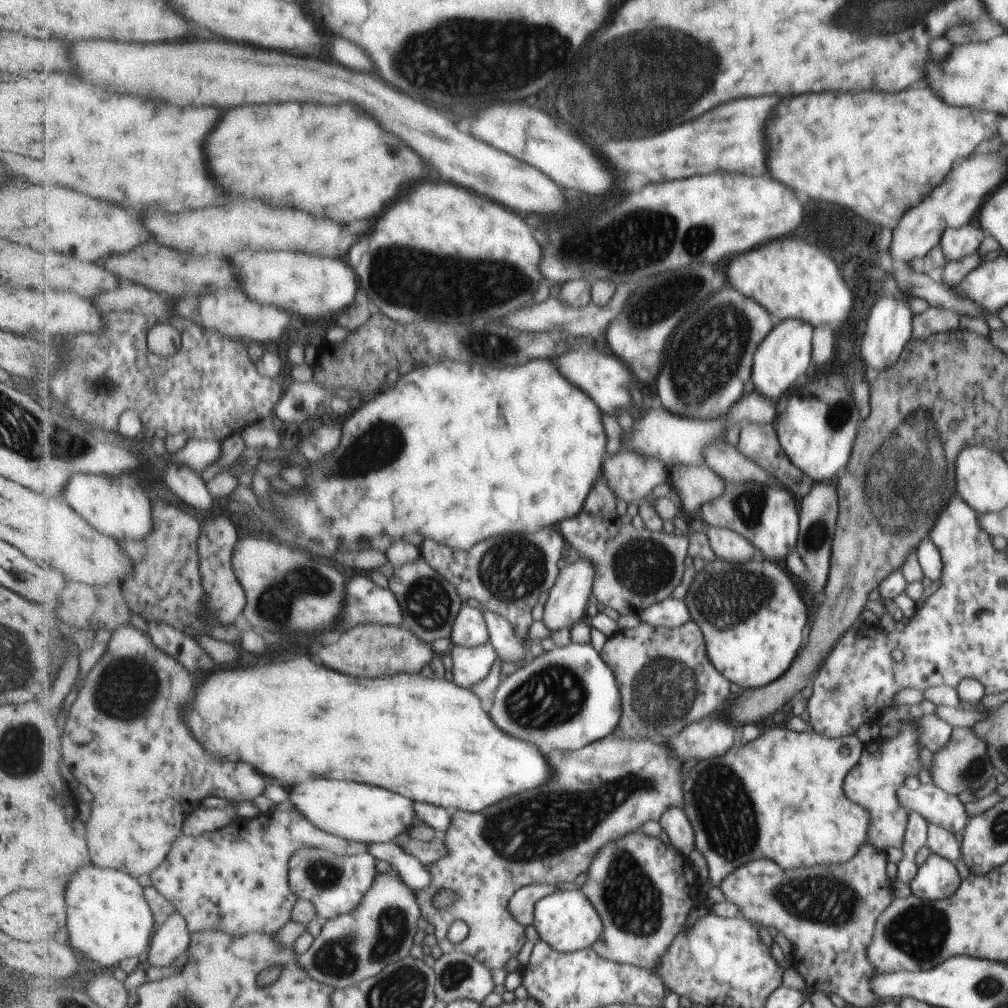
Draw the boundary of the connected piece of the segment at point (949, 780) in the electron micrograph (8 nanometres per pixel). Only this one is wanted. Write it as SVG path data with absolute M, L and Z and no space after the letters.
M952 727L946 745L932 754L928 771L937 788L956 797L965 790L973 792L980 788L989 788L989 784L993 784L994 768L989 762L985 743L967 727Z

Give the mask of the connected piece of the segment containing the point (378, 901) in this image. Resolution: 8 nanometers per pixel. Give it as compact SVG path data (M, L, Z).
M397 871L381 873L356 910L322 921L320 933L314 938L311 948L298 956L298 963L315 980L334 989L364 982L379 975L390 964L409 956L421 917L417 892L401 880Z

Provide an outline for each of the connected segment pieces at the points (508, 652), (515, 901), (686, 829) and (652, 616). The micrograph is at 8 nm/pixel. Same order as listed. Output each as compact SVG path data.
M483 610L485 620L491 640L491 646L495 647L498 656L506 662L521 662L523 660L527 664L527 655L525 654L525 639L520 639L516 635L515 627L498 612Z
M550 884L527 885L512 896L508 904L509 910L525 928L528 928L534 922L534 908L537 902L555 891L557 888Z
M669 807L659 822L662 830L668 835L671 846L686 858L695 850L696 834L687 813L681 807Z
M680 594L653 603L638 617L641 622L655 628L677 628L692 620L690 610Z

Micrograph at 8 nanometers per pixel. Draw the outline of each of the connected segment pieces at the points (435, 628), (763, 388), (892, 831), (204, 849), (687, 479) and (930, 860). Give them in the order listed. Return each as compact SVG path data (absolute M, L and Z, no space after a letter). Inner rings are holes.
M421 557L417 562L394 569L389 579L390 589L396 594L405 612L404 626L411 628L428 645L439 638L452 638L452 630L463 602L449 578L435 570L425 557Z
M785 319L778 322L769 334L765 335L756 354L753 355L752 381L754 390L763 396L781 401L785 397L785 390L793 386L793 382L805 374L809 366L809 342L811 342L811 326L799 319Z
M915 718L895 723L900 730L897 738L885 739L879 737L866 743L860 752L861 756L857 761L857 768L853 768L853 772L849 772L849 780L845 780L845 792L849 792L849 796L853 796L853 800L857 800L857 805L863 806L871 813L871 823L868 824L867 828L867 844L878 851L885 851L885 848L895 848L897 850L897 848L901 847L903 832L907 822L907 813L896 799L896 792L903 786L903 782L906 780L905 776L916 776L917 772L922 768L918 764L918 740L916 737L916 725L912 722L913 719Z
M295 808L279 813L269 813L268 816L271 818L271 820L269 820L269 830L265 828L265 834L263 834L263 829L259 829L257 824L253 824L252 826L245 826L241 824L240 826L234 823L228 824L226 828L214 830L213 832L206 832L198 837L187 836L183 832L175 839L172 849L168 852L167 858L165 858L165 860L162 862L162 865L151 874L152 885L156 888L156 890L160 892L167 900L169 900L175 909L179 910L181 914L184 914L191 934L201 930L214 931L215 929L223 929L228 933L237 936L247 935L250 932L277 933L292 918L296 902L299 900L297 893L293 892L292 885L290 884L291 857L298 850L305 847L329 848L329 846L331 846L331 850L333 850L333 844L345 844L345 842L339 842L341 837L335 838L335 835L331 836L331 833L316 827ZM251 829L255 830L255 834L251 834L250 836L249 831Z
M705 465L670 467L671 489L678 492L684 516L692 518L701 504L717 498L724 489L724 482Z
M929 853L916 875L910 880L911 894L927 900L943 899L960 886L959 875L952 861Z

